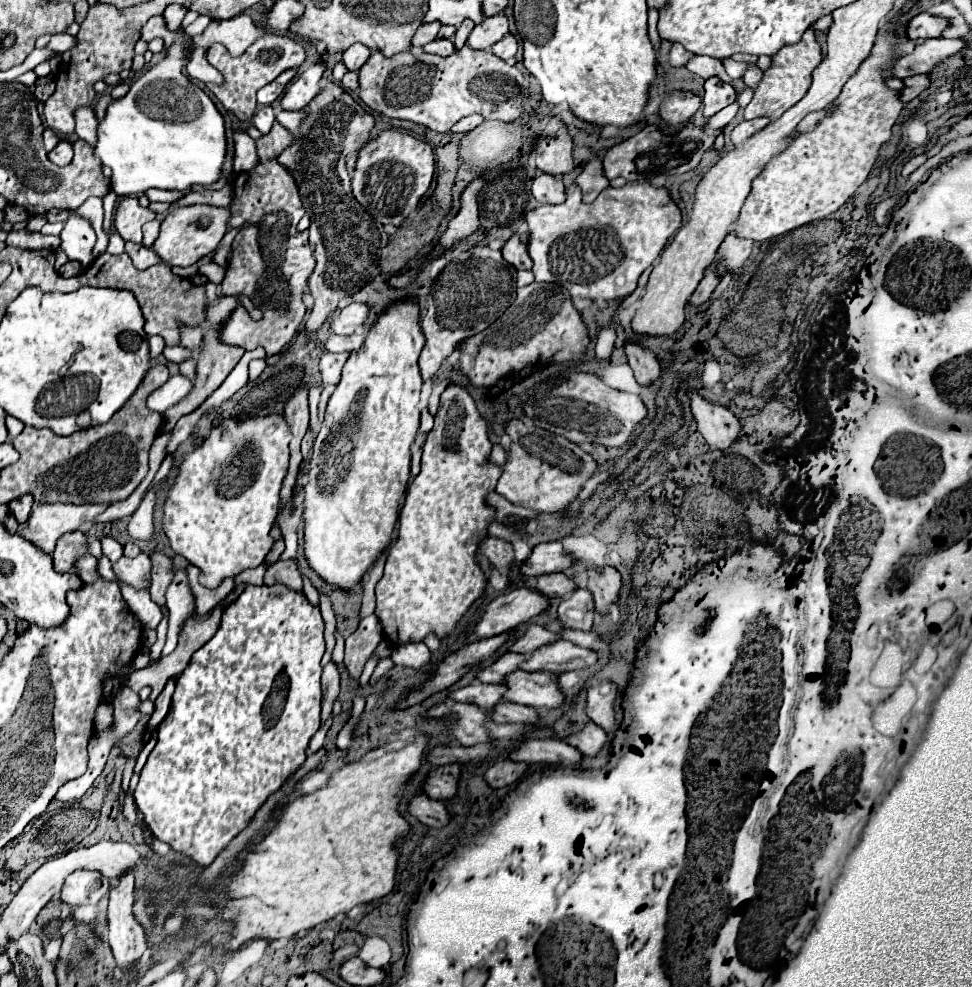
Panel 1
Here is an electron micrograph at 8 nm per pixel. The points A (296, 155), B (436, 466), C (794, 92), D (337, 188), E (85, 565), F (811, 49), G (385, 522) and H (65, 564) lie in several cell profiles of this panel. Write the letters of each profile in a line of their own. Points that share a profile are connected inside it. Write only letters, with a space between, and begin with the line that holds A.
A D
B
C F
E
G
H

